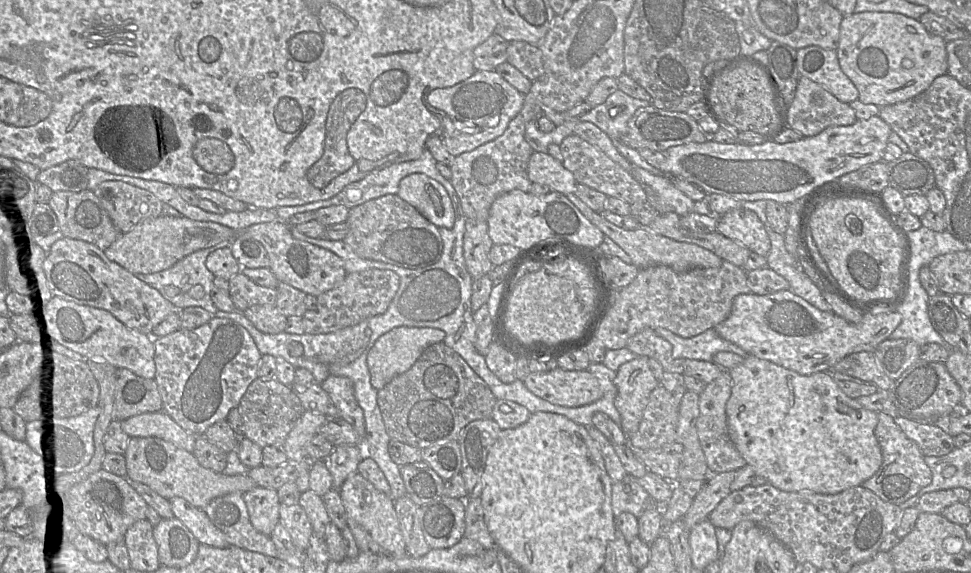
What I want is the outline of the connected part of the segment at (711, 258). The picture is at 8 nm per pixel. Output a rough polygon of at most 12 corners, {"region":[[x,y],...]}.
{"region":[[574,193],[566,197],[638,268],[676,272],[716,268],[723,260],[648,228],[622,229]]}

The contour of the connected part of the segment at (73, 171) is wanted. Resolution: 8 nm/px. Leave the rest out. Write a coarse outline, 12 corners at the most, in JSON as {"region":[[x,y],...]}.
{"region":[[67,160],[41,170],[37,183],[53,192],[87,189],[88,169]]}

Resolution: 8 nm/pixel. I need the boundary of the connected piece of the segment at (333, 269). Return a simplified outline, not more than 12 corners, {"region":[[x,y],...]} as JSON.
{"region":[[285,221],[248,226],[279,282],[314,296],[340,285],[344,261],[297,239]]}

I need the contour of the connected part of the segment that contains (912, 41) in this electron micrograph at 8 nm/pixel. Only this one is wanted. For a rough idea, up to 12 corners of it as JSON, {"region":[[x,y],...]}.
{"region":[[893,12],[843,16],[840,67],[859,100],[916,97],[946,41]]}

